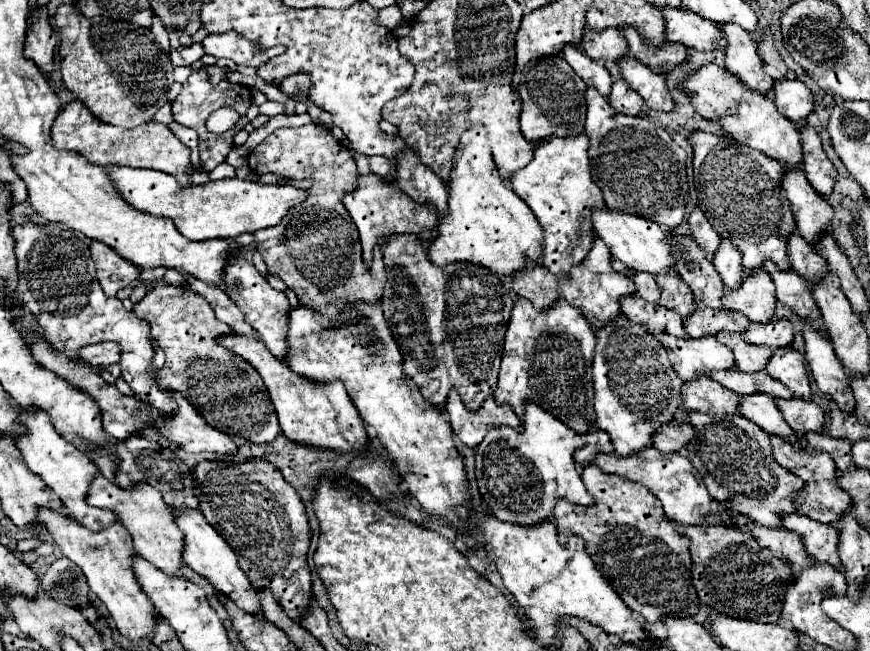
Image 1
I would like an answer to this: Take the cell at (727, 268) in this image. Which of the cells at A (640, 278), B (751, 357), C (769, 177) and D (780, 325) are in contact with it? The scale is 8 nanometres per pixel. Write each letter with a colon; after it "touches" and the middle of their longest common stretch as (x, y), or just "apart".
A: apart
B: apart
C: touches (737, 249)
D: apart

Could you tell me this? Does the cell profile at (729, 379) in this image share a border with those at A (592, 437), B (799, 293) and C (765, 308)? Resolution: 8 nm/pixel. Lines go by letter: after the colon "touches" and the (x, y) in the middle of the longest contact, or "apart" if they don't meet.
A: apart
B: apart
C: apart

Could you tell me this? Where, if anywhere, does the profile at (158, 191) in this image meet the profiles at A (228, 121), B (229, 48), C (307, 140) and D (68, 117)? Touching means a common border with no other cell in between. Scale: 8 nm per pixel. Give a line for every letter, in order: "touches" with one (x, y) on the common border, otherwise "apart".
A: apart
B: apart
C: touches (284, 215)
D: touches (150, 168)

